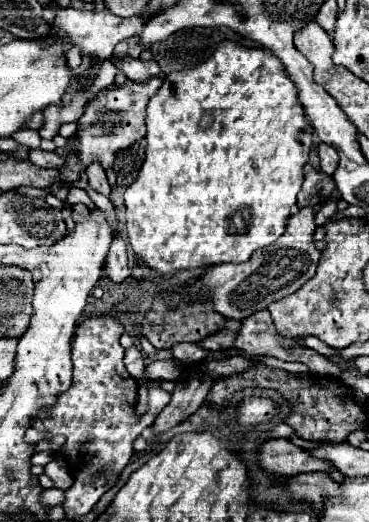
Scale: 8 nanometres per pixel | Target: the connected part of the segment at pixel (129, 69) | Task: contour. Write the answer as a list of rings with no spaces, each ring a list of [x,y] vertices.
[[[124,56],[122,60],[116,62],[116,66],[126,74],[128,80],[132,82],[146,82],[150,76],[158,76],[160,74],[160,66],[156,64],[156,60],[136,60],[130,56]]]

